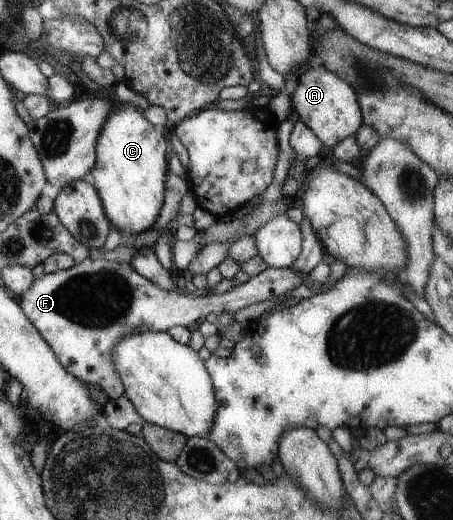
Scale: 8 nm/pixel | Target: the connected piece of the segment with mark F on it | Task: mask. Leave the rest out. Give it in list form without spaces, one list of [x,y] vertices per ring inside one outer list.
[[[88,256],[79,264],[75,263],[70,269],[44,274],[41,278],[35,279],[31,288],[23,293],[18,302],[24,315],[32,322],[32,325],[35,325],[44,341],[52,348],[60,365],[76,379],[91,387],[100,387],[110,399],[114,399],[125,393],[124,384],[113,362],[116,344],[122,338],[144,332],[167,332],[175,325],[188,327],[190,323],[204,321],[209,313],[220,315],[222,311],[226,311],[234,314],[238,309],[252,303],[286,295],[301,286],[304,279],[305,273],[292,266],[266,268],[262,273],[249,278],[243,285],[234,286],[223,294],[206,291],[199,297],[190,297],[190,294],[185,291],[166,290],[156,285],[156,282],[136,273],[128,262],[113,262]]]

